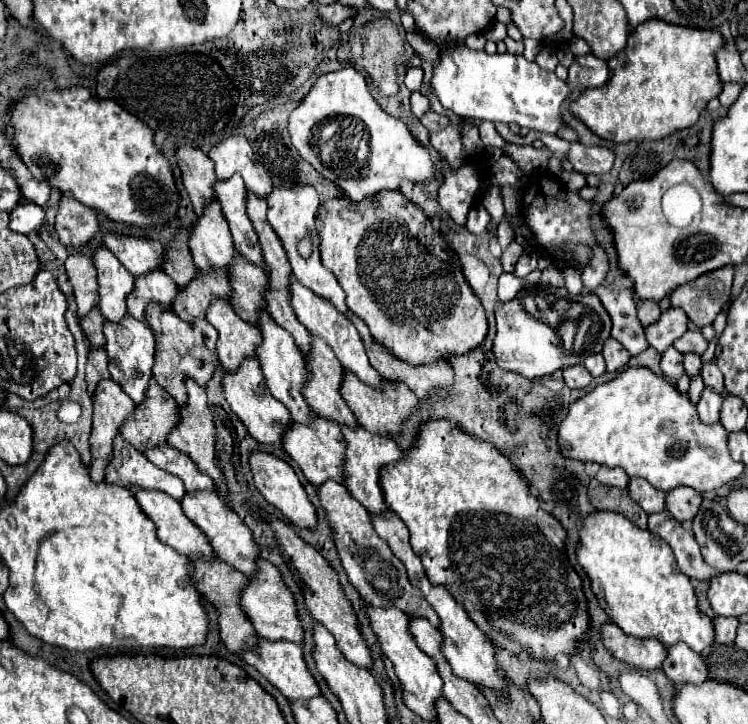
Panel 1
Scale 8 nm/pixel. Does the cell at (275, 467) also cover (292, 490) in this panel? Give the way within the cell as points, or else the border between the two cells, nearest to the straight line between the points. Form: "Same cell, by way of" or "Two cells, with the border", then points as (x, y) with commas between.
Same cell, by way of (283, 473)

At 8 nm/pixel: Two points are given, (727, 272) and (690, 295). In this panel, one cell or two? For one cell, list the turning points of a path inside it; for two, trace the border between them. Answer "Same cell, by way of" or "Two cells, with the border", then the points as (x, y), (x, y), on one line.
Same cell, by way of (708, 280)

